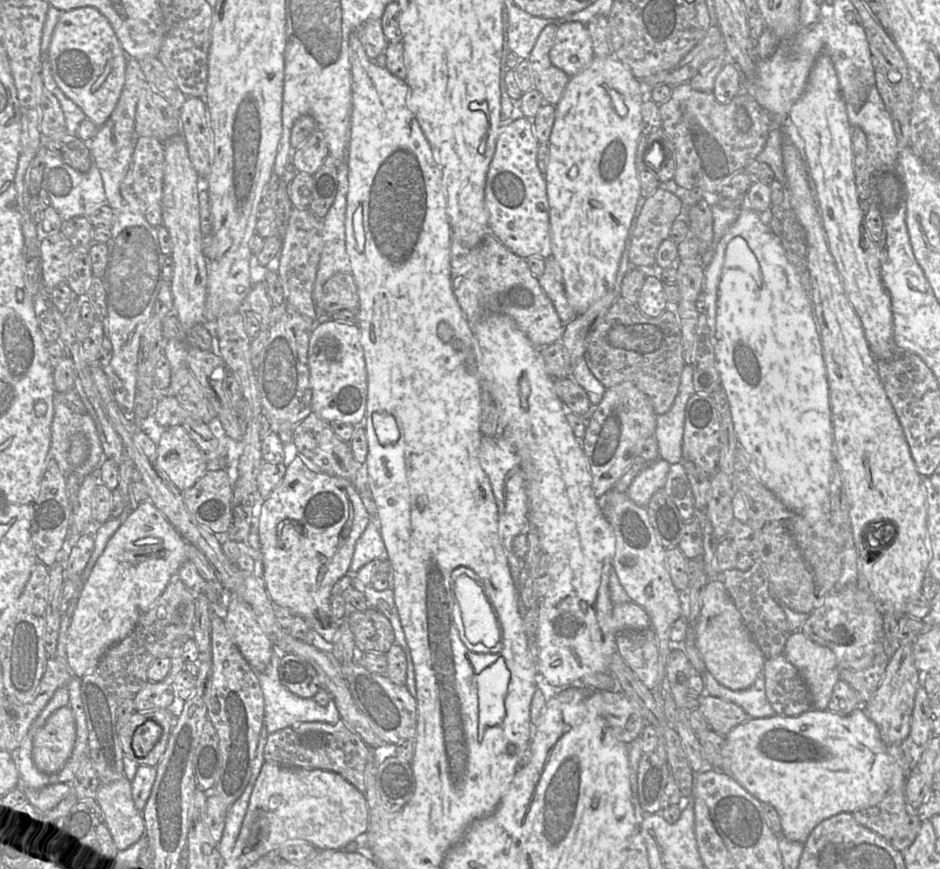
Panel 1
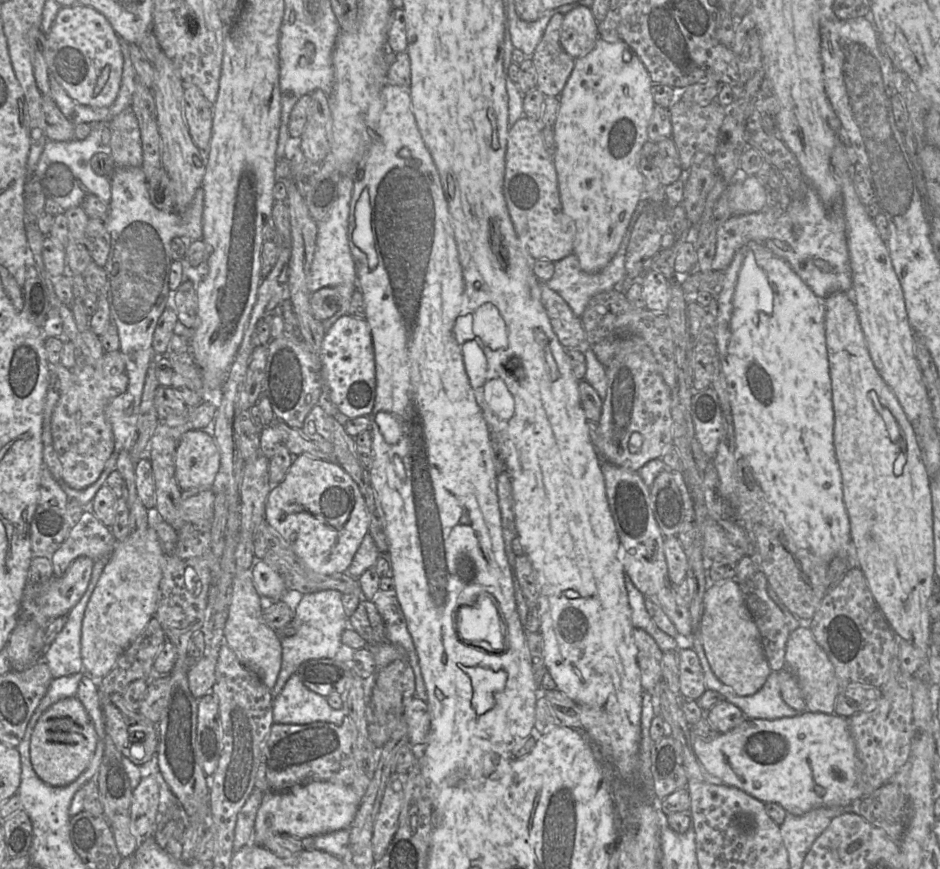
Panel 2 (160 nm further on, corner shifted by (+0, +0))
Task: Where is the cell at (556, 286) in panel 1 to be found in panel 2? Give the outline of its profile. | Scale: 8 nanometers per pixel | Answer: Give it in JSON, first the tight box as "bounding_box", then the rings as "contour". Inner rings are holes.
{"bounding_box":[546,210,643,317],"contour":[[[643,210],[634,211],[617,253],[609,262],[609,264],[602,270],[596,273],[584,272],[581,269],[578,258],[575,254],[568,255],[565,258],[561,259],[560,261],[554,262],[555,265],[554,274],[552,278],[546,282],[546,284],[550,289],[553,289],[566,301],[566,303],[569,305],[569,307],[576,316],[578,317],[582,316],[589,300],[594,295],[615,288],[626,277],[625,259],[626,259],[627,248],[634,226],[639,216],[641,215],[642,211]]]}

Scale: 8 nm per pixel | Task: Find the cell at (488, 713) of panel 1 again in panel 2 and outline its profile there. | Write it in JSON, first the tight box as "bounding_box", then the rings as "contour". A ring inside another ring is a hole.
{"bounding_box":[461,665,505,714],"contour":[[[461,665],[461,668],[468,673],[472,679],[474,687],[473,706],[478,714],[491,709],[494,704],[493,693],[497,687],[501,687],[505,674],[503,672],[491,672],[484,669],[475,670],[466,668]]]}

